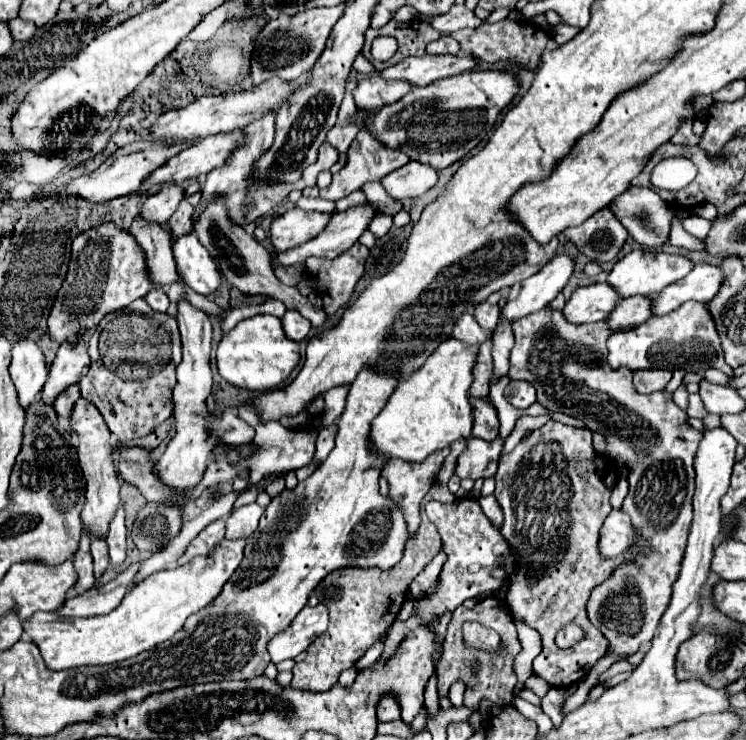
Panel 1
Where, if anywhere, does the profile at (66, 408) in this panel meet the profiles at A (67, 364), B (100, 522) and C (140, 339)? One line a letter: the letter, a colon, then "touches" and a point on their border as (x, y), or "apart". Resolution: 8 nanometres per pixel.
A: touches (63, 391)
B: touches (71, 412)
C: touches (79, 389)

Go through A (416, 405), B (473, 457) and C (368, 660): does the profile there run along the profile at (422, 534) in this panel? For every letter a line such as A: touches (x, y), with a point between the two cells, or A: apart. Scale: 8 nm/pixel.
A: touches (457, 440)
B: touches (458, 456)
C: touches (367, 651)

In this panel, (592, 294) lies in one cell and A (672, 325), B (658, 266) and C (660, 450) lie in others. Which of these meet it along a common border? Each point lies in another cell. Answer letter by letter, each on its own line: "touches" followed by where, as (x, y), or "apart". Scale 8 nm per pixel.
A: apart
B: touches (614, 288)
C: touches (582, 322)

